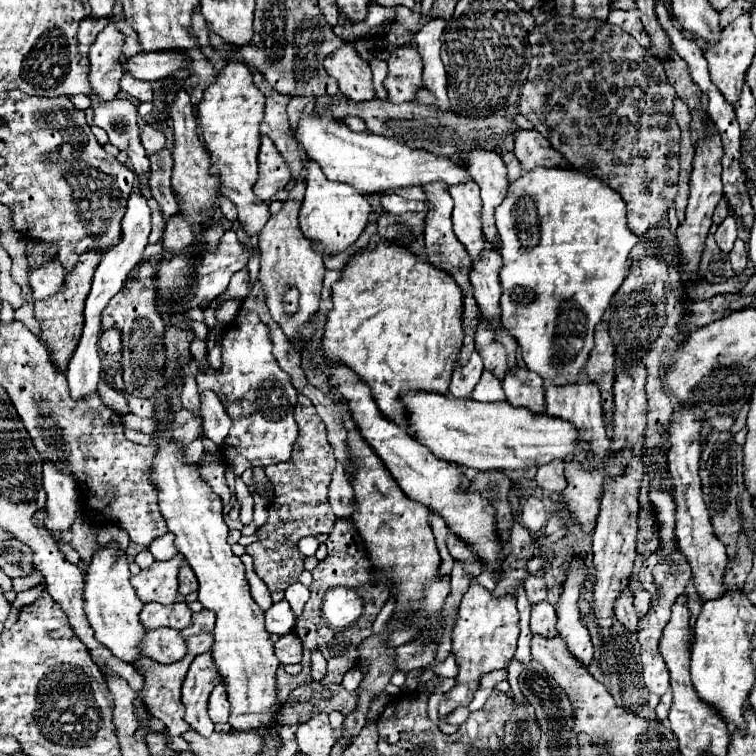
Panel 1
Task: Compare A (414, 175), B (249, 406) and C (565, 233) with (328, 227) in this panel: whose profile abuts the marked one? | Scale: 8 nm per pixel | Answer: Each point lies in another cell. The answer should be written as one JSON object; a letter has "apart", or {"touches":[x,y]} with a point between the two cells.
{"A":{"touches":[334,180]},"B":"apart","C":"apart"}

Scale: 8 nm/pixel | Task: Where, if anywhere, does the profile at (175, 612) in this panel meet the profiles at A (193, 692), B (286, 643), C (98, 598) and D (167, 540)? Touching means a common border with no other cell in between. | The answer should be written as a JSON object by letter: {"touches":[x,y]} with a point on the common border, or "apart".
{"A":"apart","B":"apart","C":{"touches":[139,618]},"D":"apart"}

